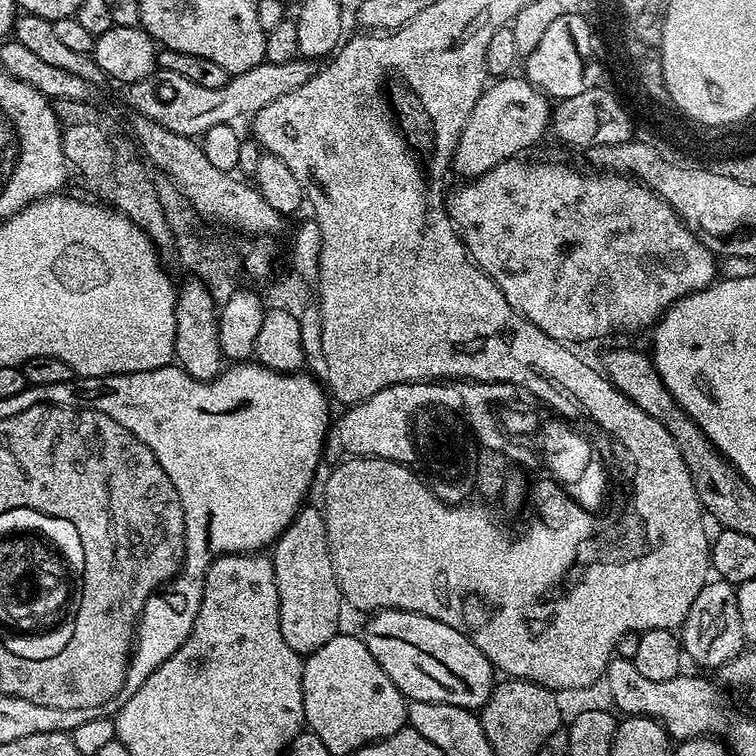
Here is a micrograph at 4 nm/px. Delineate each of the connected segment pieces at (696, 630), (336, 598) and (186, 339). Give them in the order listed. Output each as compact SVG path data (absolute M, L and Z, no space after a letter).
M719 578L709 579L708 583L702 586L702 590L698 590L698 598L694 598L694 606L690 606L690 614L686 614L678 635L683 655L687 659L689 656L700 668L718 670L745 651L735 587Z
M301 507L297 516L276 539L270 552L274 582L278 586L278 614L286 646L308 657L318 646L326 646L340 631L340 587L334 578L334 566L328 549L324 513L319 507Z
M188 278L184 285L179 285L176 294L176 313L174 314L174 360L178 367L190 378L195 380L213 380L220 375L226 361L220 343L218 342L218 326L220 313L218 300L212 297L212 292L203 284L200 278Z

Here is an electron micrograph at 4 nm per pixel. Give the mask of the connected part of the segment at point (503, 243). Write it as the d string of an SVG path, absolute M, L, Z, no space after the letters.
M513 158L486 170L486 174L469 179L456 193L446 200L448 217L460 233L461 240L468 248L472 261L485 272L502 290L506 302L512 309L530 321L538 330L550 334L550 338L569 346L576 346L579 340L596 340L599 336L608 336L615 328L624 332L640 332L651 329L664 311L674 302L686 298L692 292L708 287L718 276L717 257L701 244L697 236L680 220L679 214L661 198L658 193L644 187L639 180L633 180L623 174L592 174L587 176L576 168L567 168L564 164L551 164L548 160L536 160L531 164L528 158Z

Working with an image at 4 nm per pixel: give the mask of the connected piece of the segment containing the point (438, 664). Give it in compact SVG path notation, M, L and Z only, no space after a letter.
M381 608L367 620L368 625L362 631L364 645L409 701L446 702L450 706L479 710L490 698L494 669L467 632L401 608Z

